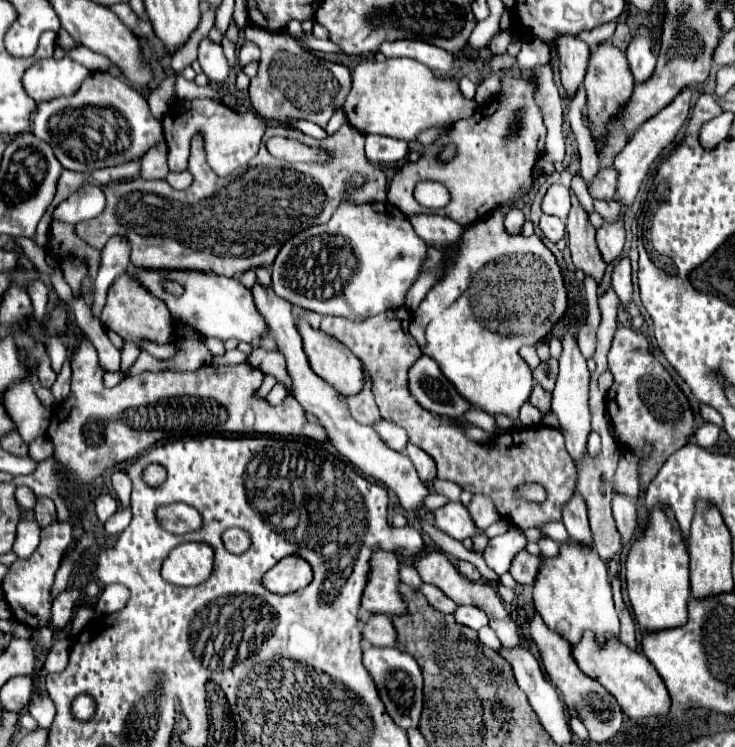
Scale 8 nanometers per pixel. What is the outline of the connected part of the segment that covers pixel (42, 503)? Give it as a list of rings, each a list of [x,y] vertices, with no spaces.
[[[46,496],[38,498],[36,500],[36,508],[34,508],[34,514],[36,514],[36,520],[40,522],[40,526],[48,526],[52,522],[56,522],[56,508],[54,508],[54,502]]]

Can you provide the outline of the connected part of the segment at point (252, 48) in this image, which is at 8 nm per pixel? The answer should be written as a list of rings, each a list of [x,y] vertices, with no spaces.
[[[244,42],[244,46],[240,48],[240,52],[238,52],[238,62],[240,62],[240,66],[244,66],[244,64],[248,64],[248,62],[252,62],[252,60],[258,60],[260,58],[260,48],[254,44],[254,42]]]

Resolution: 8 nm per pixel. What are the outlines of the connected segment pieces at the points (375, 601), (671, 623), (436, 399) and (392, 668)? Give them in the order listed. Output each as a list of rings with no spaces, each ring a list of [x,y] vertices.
[[[380,550],[372,558],[370,582],[366,584],[366,590],[364,590],[360,603],[359,626],[361,628],[370,616],[364,614],[402,616],[408,612],[406,602],[402,600],[402,594],[398,590],[400,586],[398,570],[400,570],[400,562],[394,554],[386,554]]]
[[[654,510],[650,514],[648,528],[642,538],[638,538],[628,554],[626,560],[626,584],[628,584],[628,598],[636,616],[636,622],[640,630],[652,632],[652,630],[668,630],[676,626],[684,626],[688,622],[688,600],[690,600],[690,572],[688,572],[688,548],[682,542],[680,528],[676,520],[668,520],[664,510]]]
[[[422,356],[412,366],[410,392],[422,408],[448,418],[462,418],[472,408],[472,404],[464,400],[458,390],[454,392],[452,382],[442,372],[438,374],[438,364],[428,356]]]
[[[366,646],[364,648],[364,666],[372,674],[390,718],[404,730],[418,728],[420,712],[422,712],[422,672],[420,672],[418,664],[414,662],[414,658],[410,658],[410,654],[406,654],[406,652],[400,652],[398,648]]]

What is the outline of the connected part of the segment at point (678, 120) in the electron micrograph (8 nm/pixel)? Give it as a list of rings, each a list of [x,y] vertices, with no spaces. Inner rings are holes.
[[[686,88],[672,104],[668,104],[664,110],[660,110],[656,116],[652,116],[650,120],[646,120],[628,140],[628,144],[624,146],[624,150],[620,150],[614,158],[614,164],[612,168],[618,172],[618,186],[616,186],[616,194],[614,194],[614,200],[620,202],[624,208],[630,208],[632,202],[634,202],[634,196],[638,194],[638,188],[644,180],[644,176],[648,174],[648,168],[650,164],[658,158],[658,154],[672,144],[674,136],[678,134],[680,126],[686,122],[688,118],[688,112],[690,112],[690,96],[692,96],[692,90]]]

